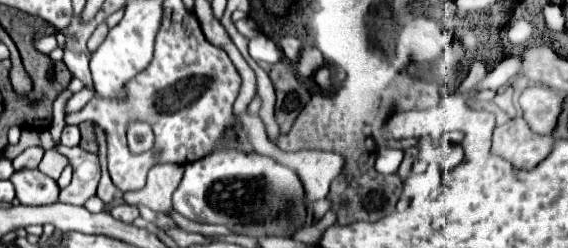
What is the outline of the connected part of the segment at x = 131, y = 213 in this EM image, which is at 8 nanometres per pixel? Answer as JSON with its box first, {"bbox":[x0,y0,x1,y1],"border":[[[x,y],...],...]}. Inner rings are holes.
{"bbox":[111,205,139,223],"border":[[[117,205],[113,211],[111,211],[111,215],[115,217],[115,219],[119,219],[119,221],[123,221],[123,223],[133,223],[137,217],[139,217],[139,209],[137,207],[133,207],[133,205]]]}

